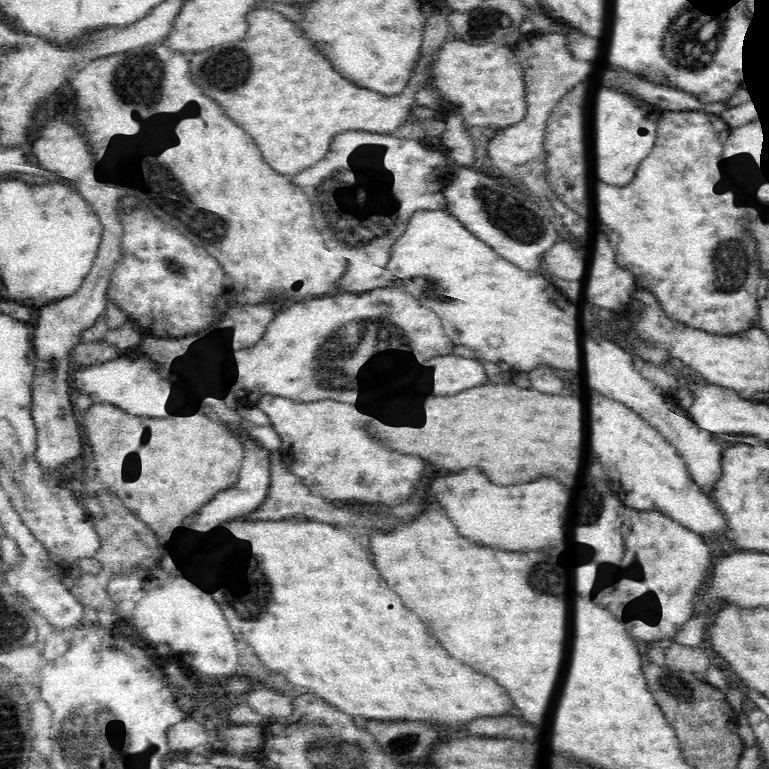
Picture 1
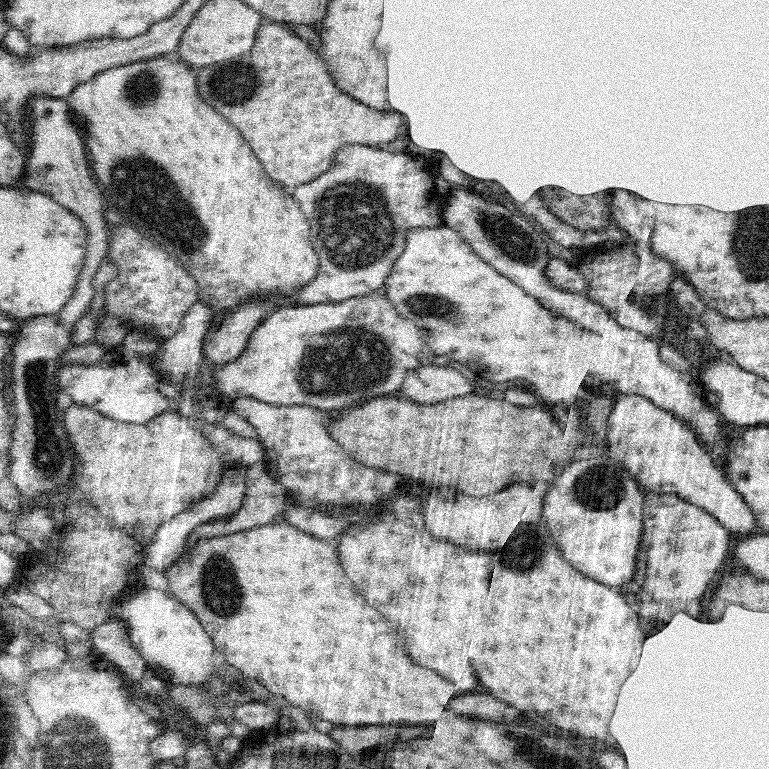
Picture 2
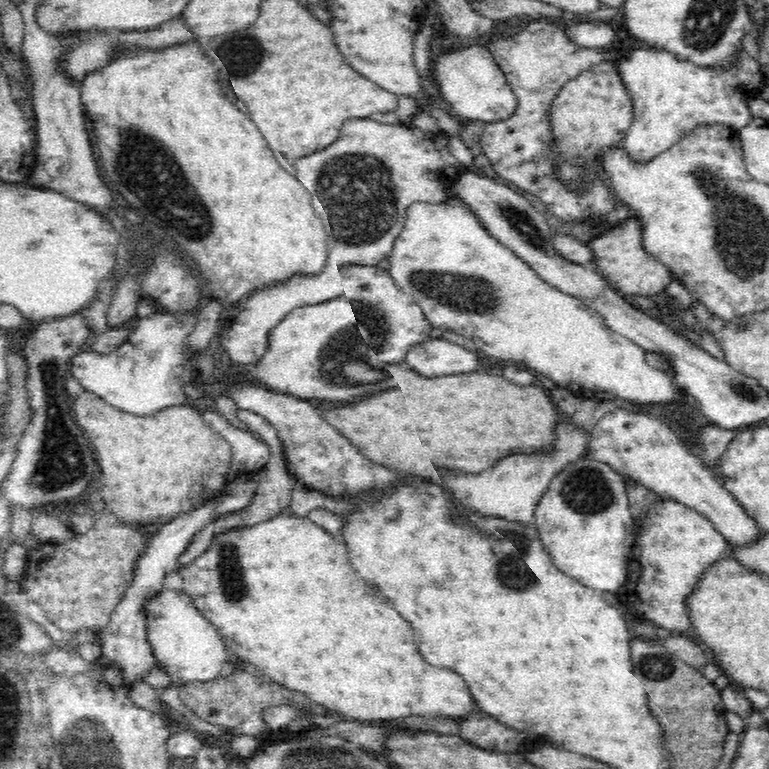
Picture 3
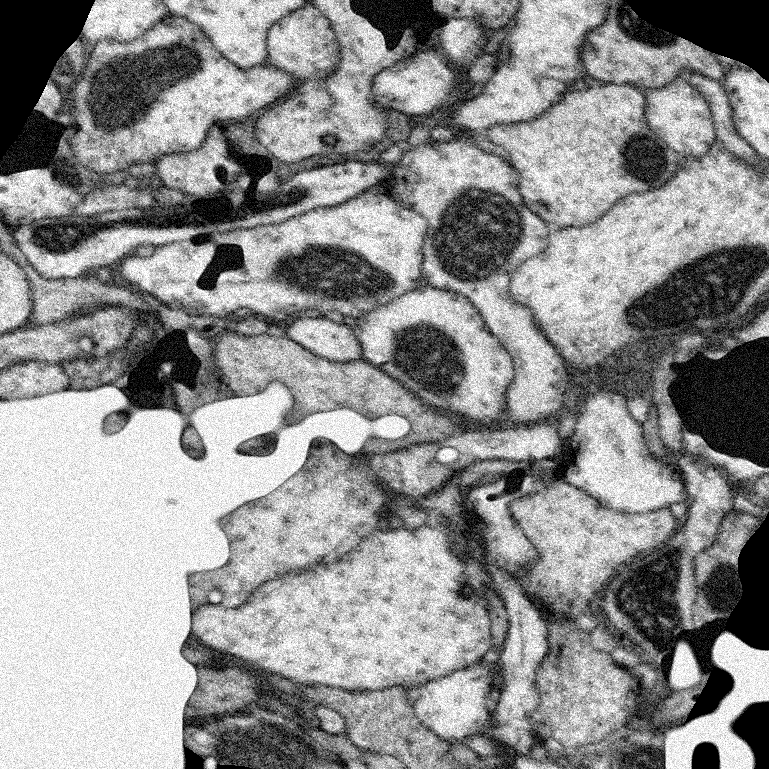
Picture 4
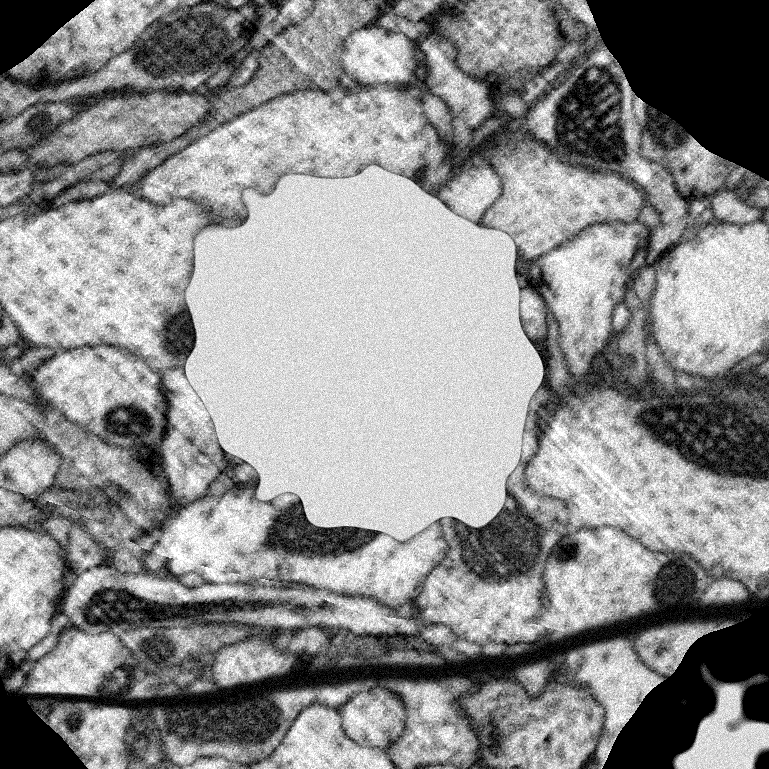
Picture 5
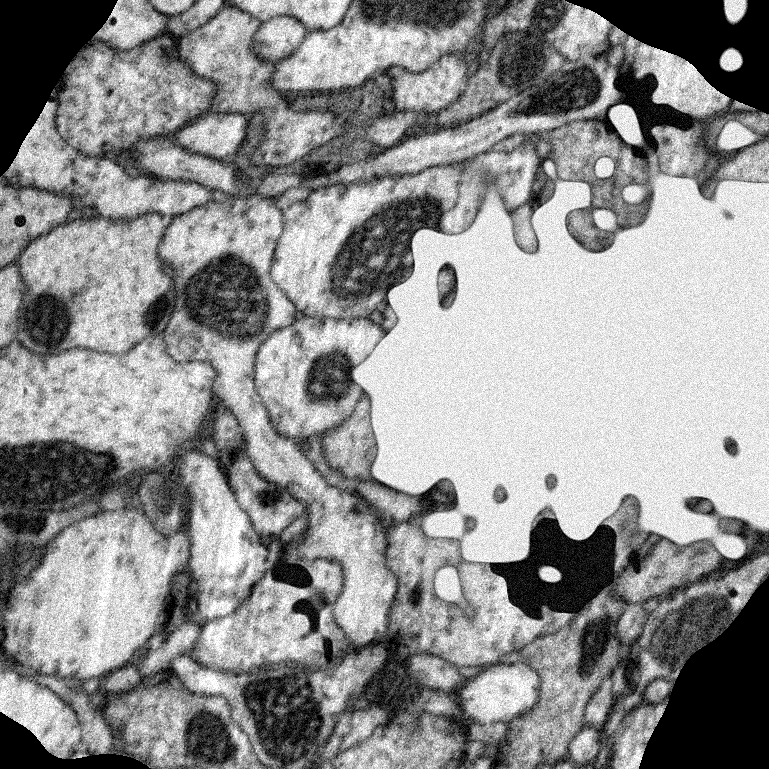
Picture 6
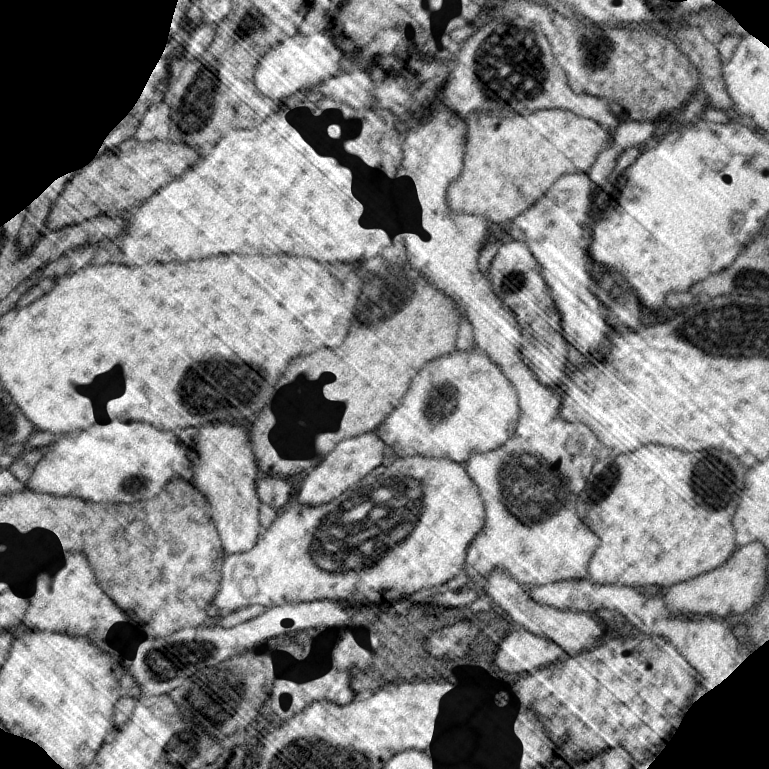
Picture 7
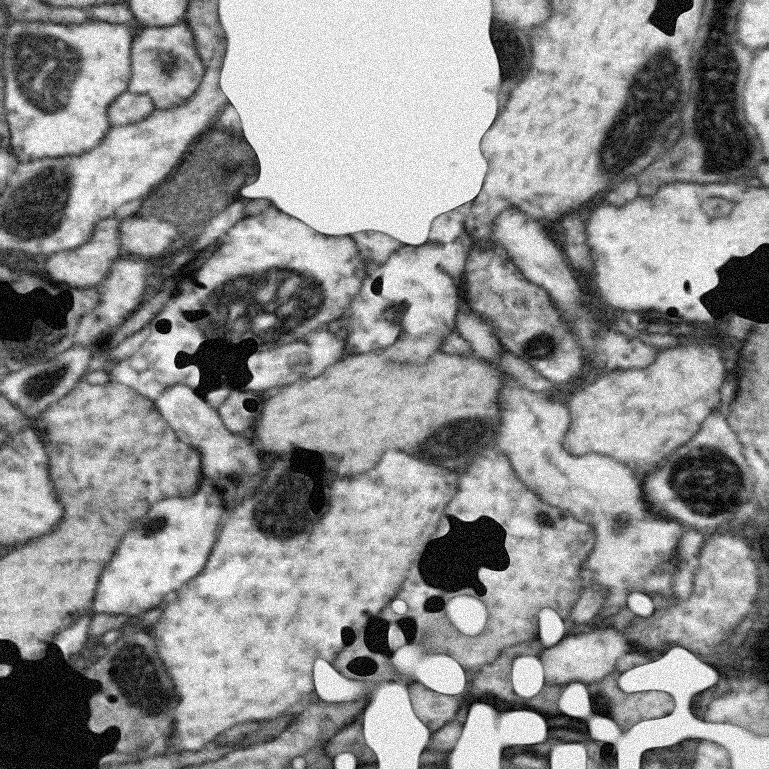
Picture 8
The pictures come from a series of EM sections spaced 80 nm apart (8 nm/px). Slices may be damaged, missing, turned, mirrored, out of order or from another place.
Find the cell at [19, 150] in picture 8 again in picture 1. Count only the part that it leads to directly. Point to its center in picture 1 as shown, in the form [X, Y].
[626, 124]

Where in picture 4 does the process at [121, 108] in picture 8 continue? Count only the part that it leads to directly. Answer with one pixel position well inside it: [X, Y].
[301, 42]

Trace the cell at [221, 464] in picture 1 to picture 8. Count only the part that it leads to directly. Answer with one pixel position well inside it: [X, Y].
[637, 415]

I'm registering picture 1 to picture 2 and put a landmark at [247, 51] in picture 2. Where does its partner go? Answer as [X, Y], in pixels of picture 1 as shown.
[248, 34]

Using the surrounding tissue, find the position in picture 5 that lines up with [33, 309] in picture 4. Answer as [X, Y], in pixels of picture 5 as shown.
[67, 542]

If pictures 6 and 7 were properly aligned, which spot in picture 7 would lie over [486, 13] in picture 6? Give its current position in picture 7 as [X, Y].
[250, 745]

